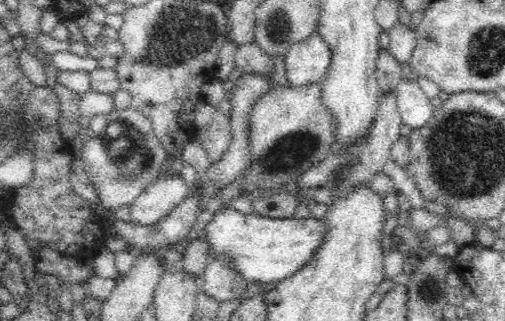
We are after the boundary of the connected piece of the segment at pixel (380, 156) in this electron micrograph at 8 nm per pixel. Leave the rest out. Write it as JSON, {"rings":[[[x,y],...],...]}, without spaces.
{"rings":[[[393,91],[383,94],[378,102],[376,121],[364,143],[339,155],[330,152],[325,160],[304,172],[298,178],[294,188],[299,191],[305,201],[312,200],[317,204],[327,205],[329,202],[333,202],[337,196],[347,194],[353,184],[363,184],[363,182],[371,180],[375,174],[382,172],[383,167],[390,160],[391,148],[400,137],[401,125],[402,118],[397,106],[397,95]]]}

